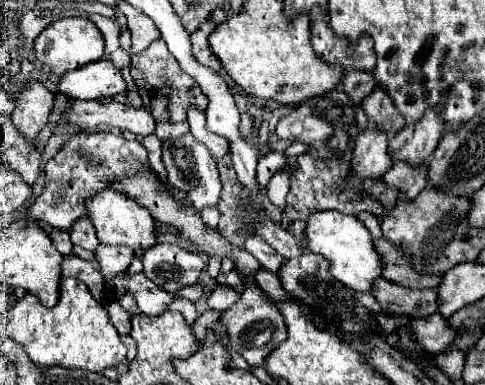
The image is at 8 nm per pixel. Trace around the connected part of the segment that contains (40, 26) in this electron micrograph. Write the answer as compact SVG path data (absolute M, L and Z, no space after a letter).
M22 17L18 25L20 25L20 33L24 37L24 49L32 49L34 39L48 27L48 19L42 19L42 17Z

